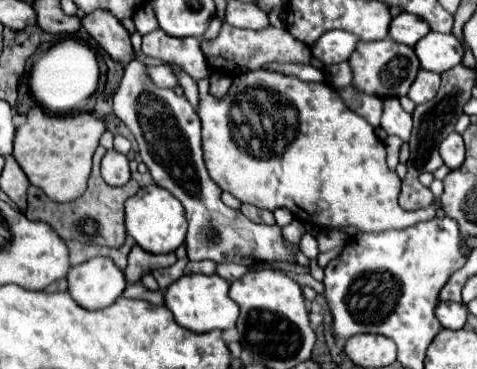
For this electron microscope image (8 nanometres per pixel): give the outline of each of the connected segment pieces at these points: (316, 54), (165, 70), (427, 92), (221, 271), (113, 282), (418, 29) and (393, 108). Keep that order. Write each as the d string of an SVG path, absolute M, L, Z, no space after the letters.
M329 30L325 32L317 44L311 46L311 54L313 58L317 58L323 66L329 64L339 64L349 60L353 48L357 46L357 36L351 36L349 32L343 30Z
M161 64L161 66L151 66L151 68L149 68L149 76L151 76L151 80L153 80L157 86L161 86L161 88L175 88L175 86L179 84L179 78L177 78L177 74L173 72L173 68L171 68L171 66L165 66L165 64Z
M419 70L419 74L417 74L415 82L411 84L411 90L407 96L415 104L423 104L423 102L429 102L437 94L437 88L439 88L439 74Z
M219 264L217 266L217 274L221 278L225 278L227 282L233 282L233 280L239 280L245 272L249 272L247 266L239 266L239 264Z
M91 258L73 266L67 274L71 298L85 310L101 310L113 304L125 290L123 272L109 258Z
M399 14L397 18L391 20L391 26L389 26L389 36L393 40L397 40L399 44L405 44L405 46L415 46L425 34L429 34L429 24L425 24L425 20L413 16L413 14Z
M385 98L383 100L383 118L381 118L381 128L387 134L399 136L403 142L409 142L409 132L413 128L411 124L411 114L407 114L397 98Z

